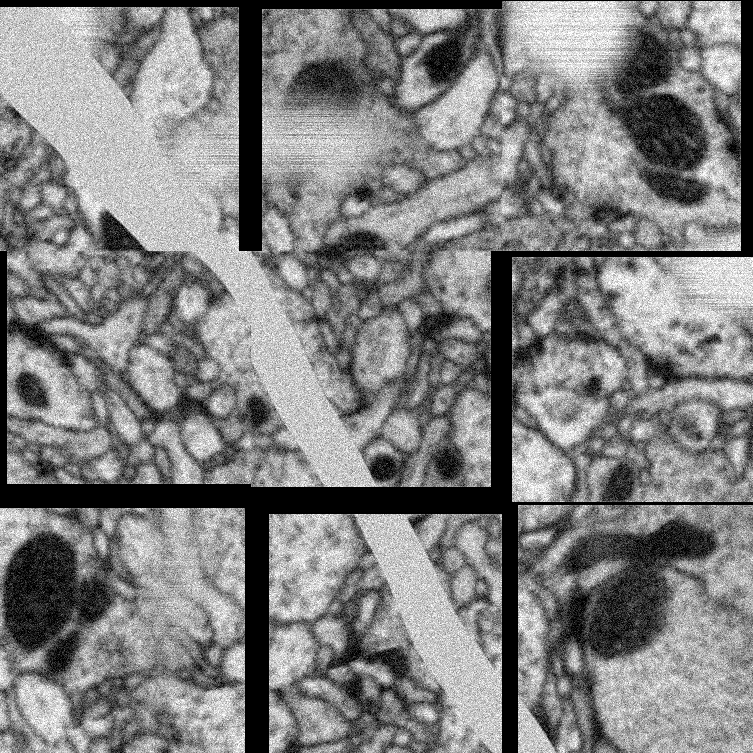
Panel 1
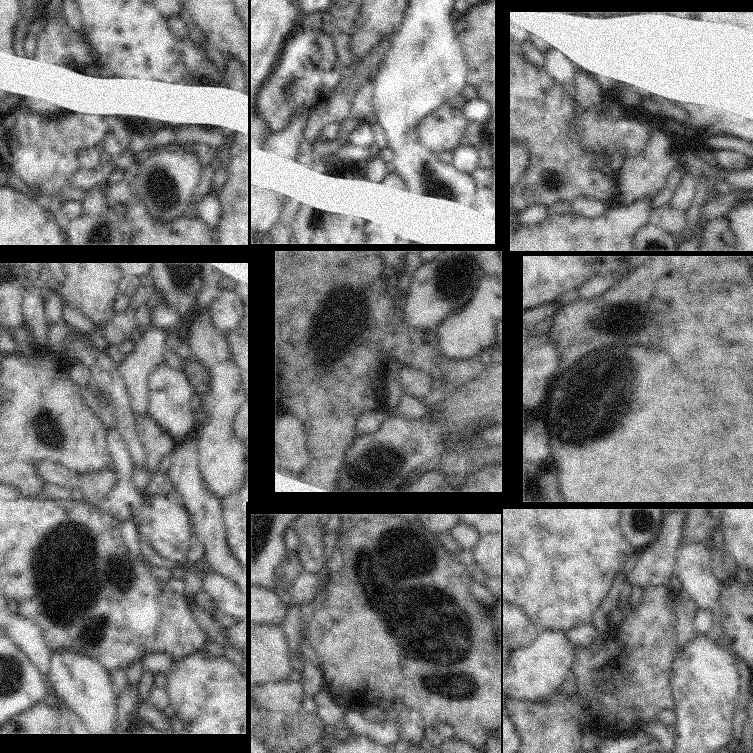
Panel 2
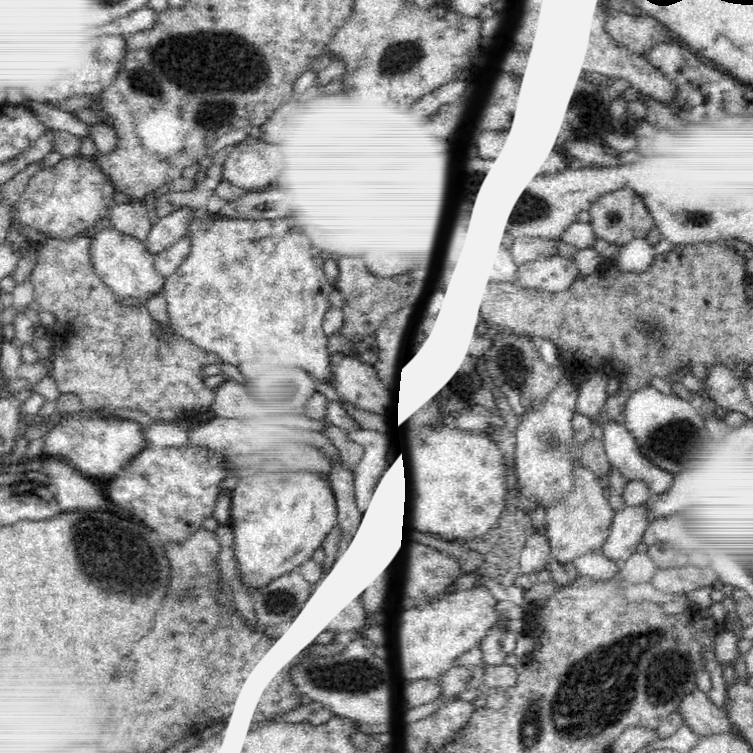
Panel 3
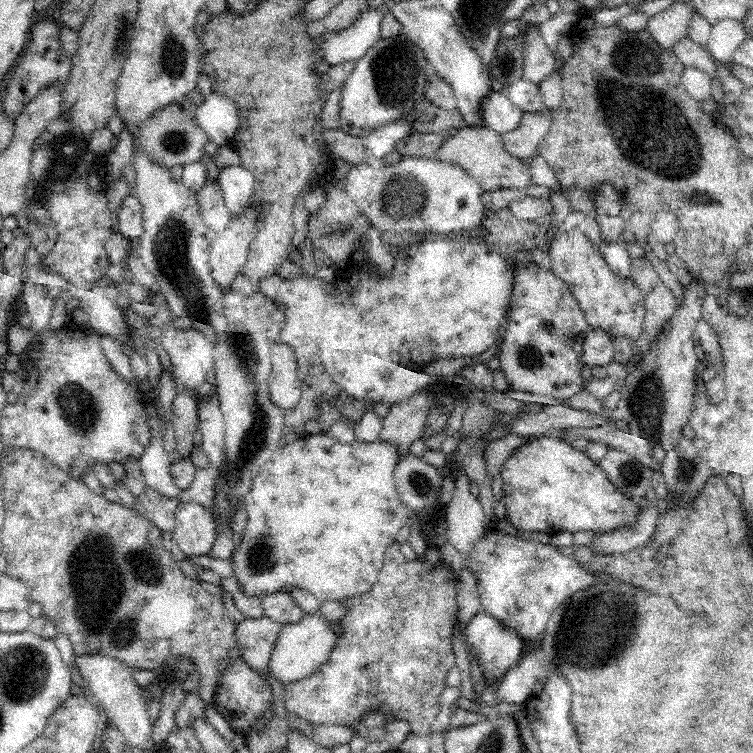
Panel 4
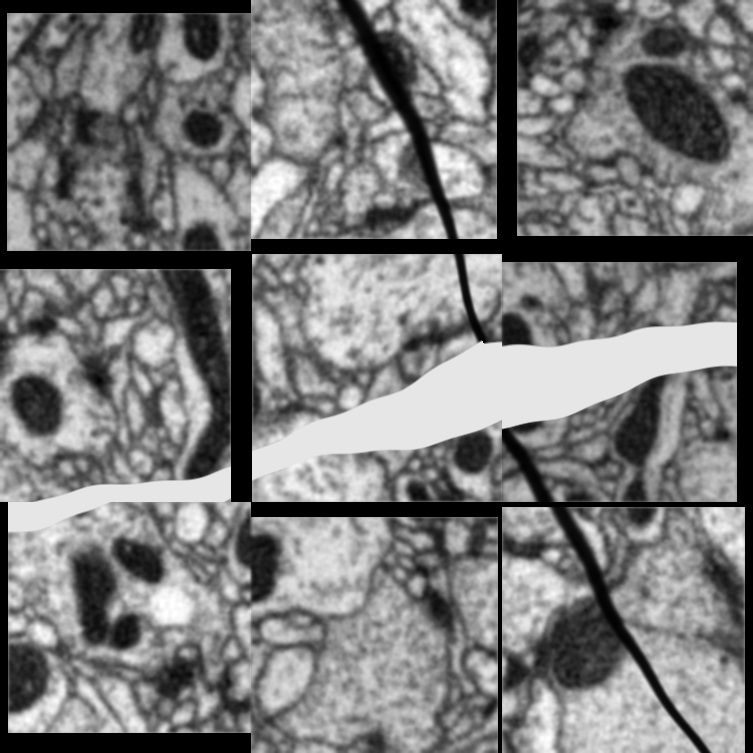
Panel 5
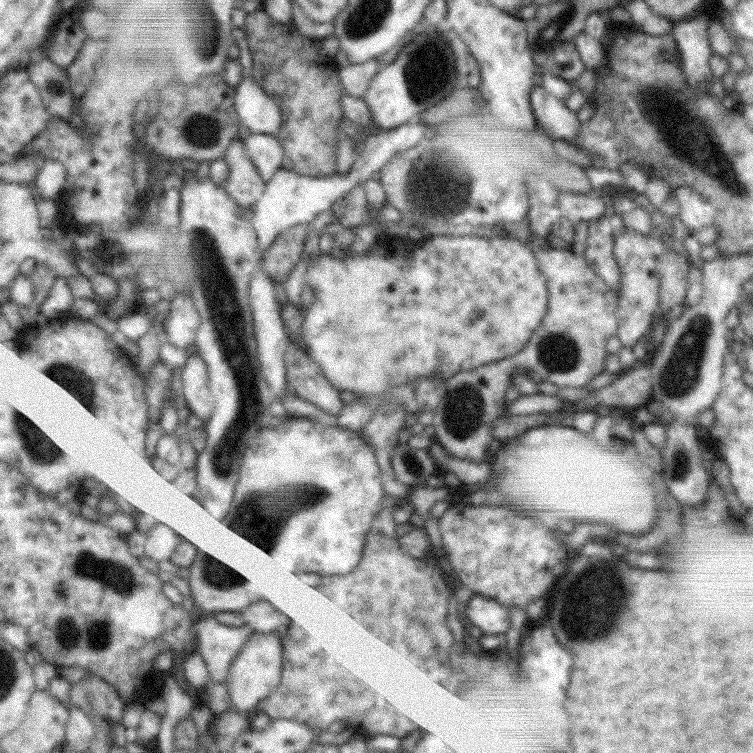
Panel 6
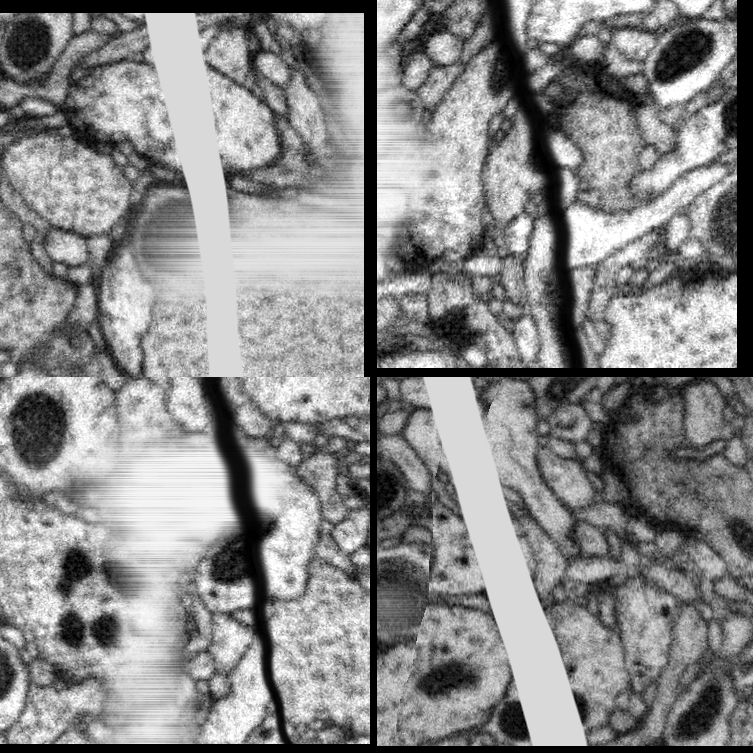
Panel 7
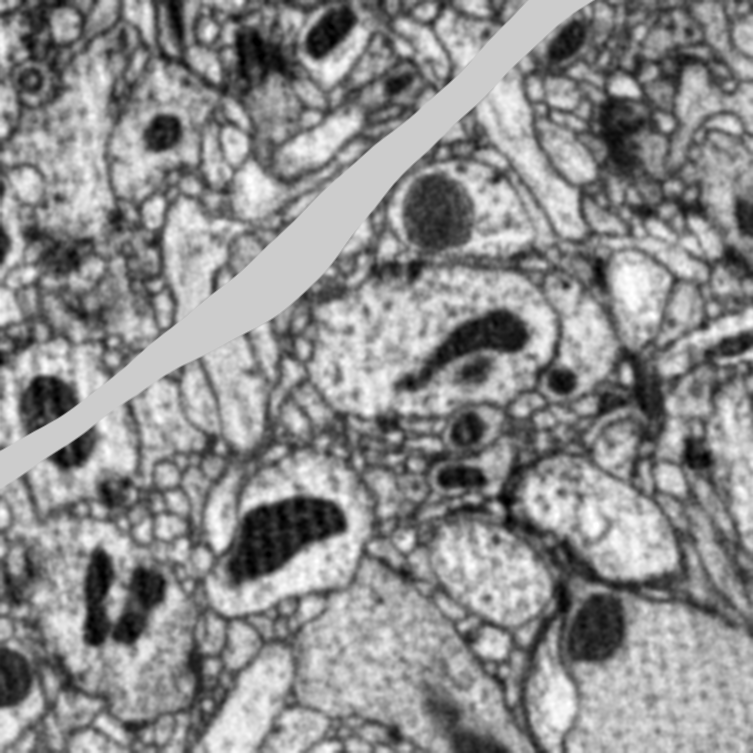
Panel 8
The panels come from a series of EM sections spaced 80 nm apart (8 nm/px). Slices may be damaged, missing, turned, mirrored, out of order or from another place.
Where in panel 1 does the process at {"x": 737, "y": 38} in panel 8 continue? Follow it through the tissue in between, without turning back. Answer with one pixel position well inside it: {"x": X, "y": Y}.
{"x": 726, "y": 67}

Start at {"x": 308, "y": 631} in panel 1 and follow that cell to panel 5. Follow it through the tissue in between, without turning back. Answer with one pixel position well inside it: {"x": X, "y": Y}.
{"x": 288, "y": 673}

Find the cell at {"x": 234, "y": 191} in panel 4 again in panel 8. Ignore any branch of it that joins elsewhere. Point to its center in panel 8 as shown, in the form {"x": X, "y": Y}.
{"x": 236, "y": 145}

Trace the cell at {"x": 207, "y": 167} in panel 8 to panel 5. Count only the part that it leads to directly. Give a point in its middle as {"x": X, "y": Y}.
{"x": 242, "y": 188}

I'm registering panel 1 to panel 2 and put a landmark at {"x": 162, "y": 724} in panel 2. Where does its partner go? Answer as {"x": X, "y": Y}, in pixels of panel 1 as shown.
{"x": 163, "y": 733}

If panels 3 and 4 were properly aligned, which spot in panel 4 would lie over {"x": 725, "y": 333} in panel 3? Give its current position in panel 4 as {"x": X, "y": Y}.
{"x": 288, "y": 22}

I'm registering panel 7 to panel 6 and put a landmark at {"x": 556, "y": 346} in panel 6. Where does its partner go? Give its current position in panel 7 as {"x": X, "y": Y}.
{"x": 515, "y": 713}

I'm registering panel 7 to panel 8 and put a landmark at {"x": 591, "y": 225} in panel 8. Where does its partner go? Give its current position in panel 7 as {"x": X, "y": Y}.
{"x": 594, "y": 553}

